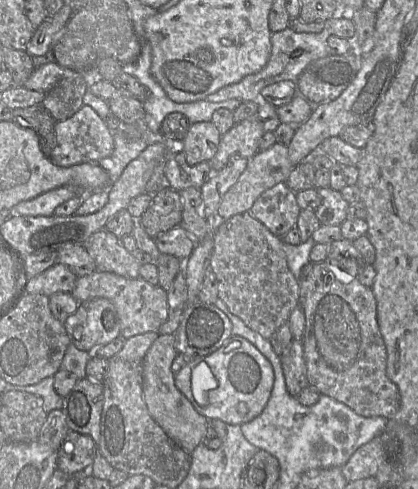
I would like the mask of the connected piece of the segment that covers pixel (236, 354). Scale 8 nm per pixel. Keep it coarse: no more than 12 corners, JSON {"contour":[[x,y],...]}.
{"contour":[[231,336],[174,376],[208,420],[261,414],[274,380],[253,344]]}

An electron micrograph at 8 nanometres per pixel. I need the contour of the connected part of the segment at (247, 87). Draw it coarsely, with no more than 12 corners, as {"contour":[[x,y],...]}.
{"contour":[[329,27],[319,33],[286,28],[271,35],[263,69],[206,100],[261,102],[264,87],[296,82],[330,54]]}

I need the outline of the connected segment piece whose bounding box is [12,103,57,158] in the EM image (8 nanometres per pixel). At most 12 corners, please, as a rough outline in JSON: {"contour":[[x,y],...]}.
{"contour":[[40,103],[13,109],[13,122],[37,135],[50,158],[57,122]]}

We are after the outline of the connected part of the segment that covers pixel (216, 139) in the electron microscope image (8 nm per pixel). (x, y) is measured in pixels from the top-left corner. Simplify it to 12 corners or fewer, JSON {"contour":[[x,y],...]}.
{"contour":[[211,121],[191,124],[181,142],[187,163],[211,161],[222,135]]}

